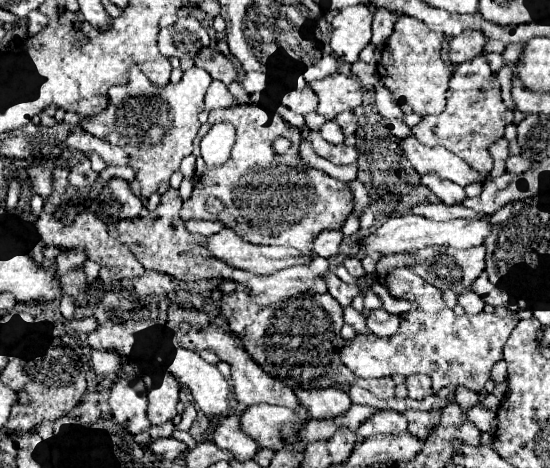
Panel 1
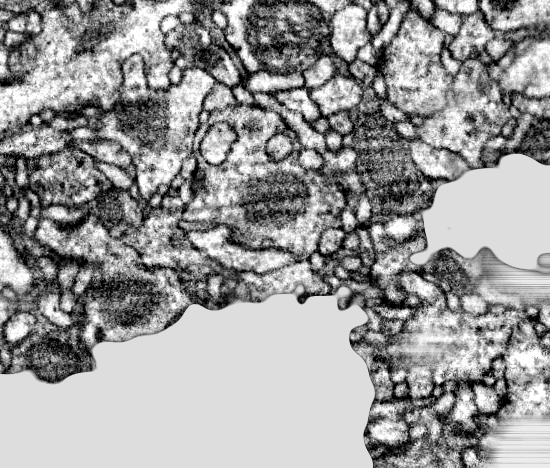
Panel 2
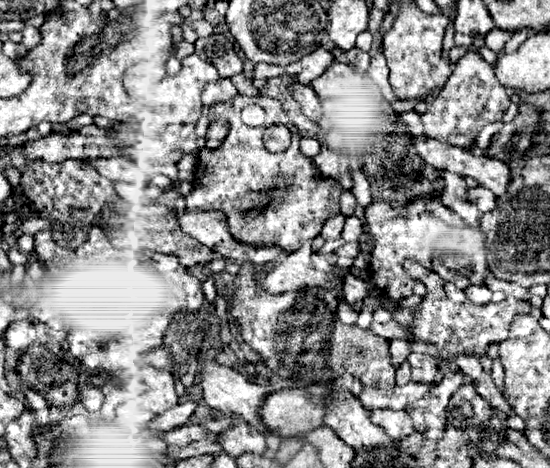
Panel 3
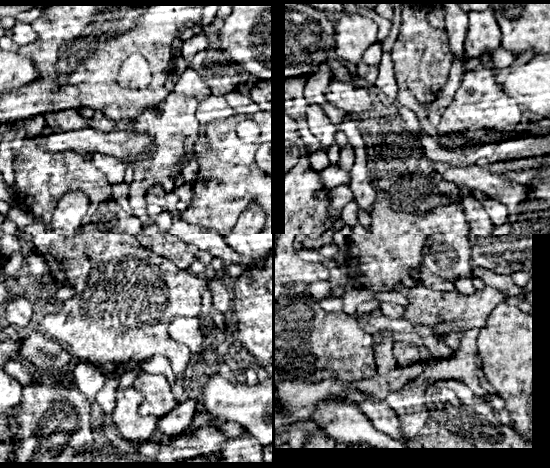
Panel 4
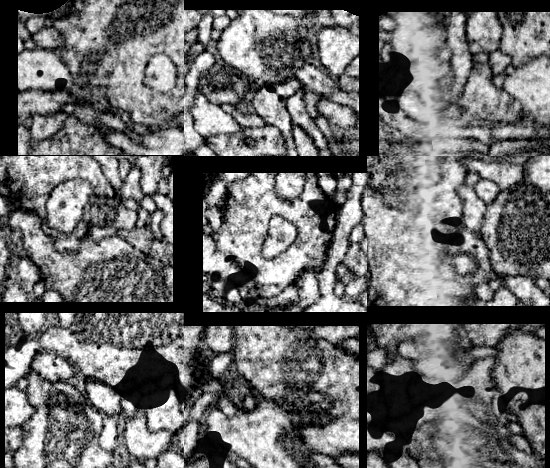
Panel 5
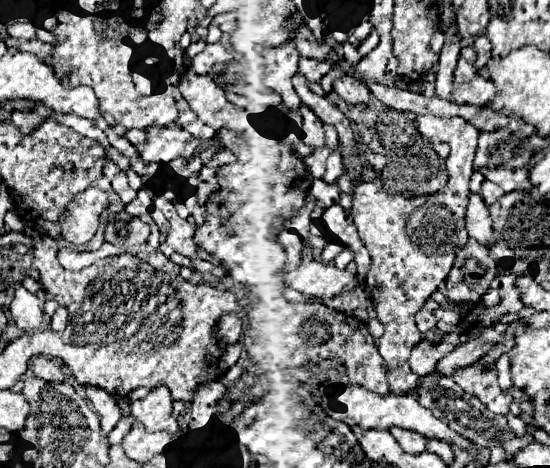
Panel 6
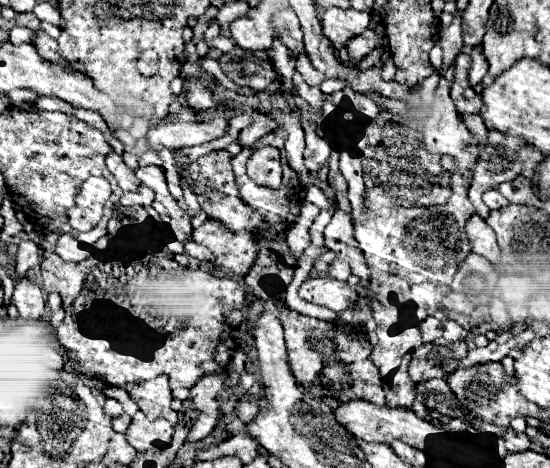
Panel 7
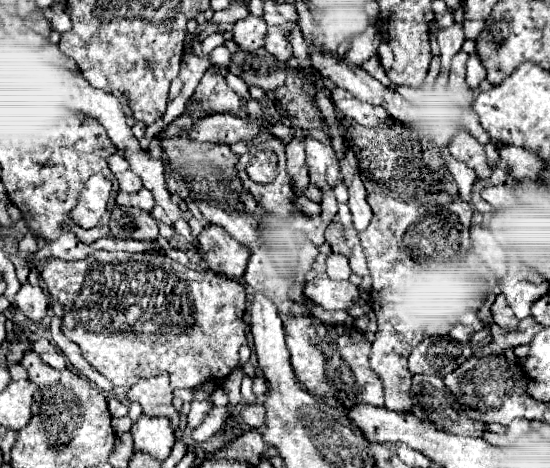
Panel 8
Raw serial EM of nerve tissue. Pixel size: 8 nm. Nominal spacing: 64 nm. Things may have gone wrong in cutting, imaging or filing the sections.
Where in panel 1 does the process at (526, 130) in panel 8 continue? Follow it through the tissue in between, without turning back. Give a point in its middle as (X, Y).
(542, 65)

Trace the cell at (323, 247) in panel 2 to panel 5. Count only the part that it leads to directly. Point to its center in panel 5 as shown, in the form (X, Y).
(359, 264)

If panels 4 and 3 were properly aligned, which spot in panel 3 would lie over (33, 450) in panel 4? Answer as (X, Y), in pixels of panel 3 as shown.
(37, 467)

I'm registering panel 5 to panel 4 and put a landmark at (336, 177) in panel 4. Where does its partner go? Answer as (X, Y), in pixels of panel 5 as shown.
(347, 198)

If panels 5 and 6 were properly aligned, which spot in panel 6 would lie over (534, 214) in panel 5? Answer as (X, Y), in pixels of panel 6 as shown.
(535, 217)

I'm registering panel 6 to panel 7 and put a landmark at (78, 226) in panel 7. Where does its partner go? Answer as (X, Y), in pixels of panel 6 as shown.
(78, 237)

